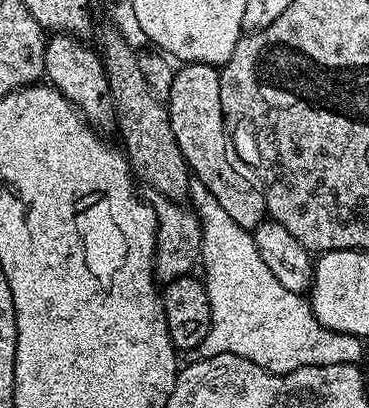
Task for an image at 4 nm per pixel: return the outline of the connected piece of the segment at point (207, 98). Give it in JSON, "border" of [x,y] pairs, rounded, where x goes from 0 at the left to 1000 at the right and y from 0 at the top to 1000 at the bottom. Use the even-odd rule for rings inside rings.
{"border":[[[507,150],[480,162],[472,191],[461,199],[461,309],[466,331],[477,331],[477,350],[488,350],[488,370],[504,392],[518,426],[585,478],[585,488],[607,507],[623,534],[650,547],[650,556],[686,566],[705,544],[724,539],[721,490],[710,458],[661,412],[623,346],[618,289],[596,262],[593,162]]]}

